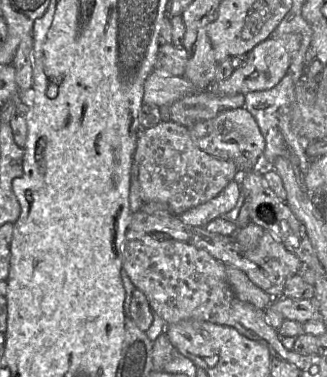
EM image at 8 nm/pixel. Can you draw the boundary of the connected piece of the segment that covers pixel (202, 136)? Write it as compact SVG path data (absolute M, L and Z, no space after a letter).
M245 108L220 112L216 117L187 127L194 143L204 152L218 159L235 163L242 173L259 169L265 150L265 140L252 114Z

